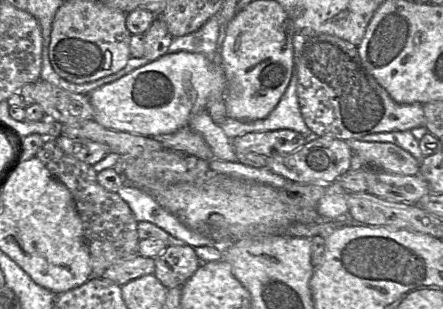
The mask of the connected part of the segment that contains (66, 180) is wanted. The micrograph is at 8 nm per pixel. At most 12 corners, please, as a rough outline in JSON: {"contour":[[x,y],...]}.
{"contour":[[46,138],[36,157],[73,196],[92,277],[139,254],[138,221],[92,165]]}

